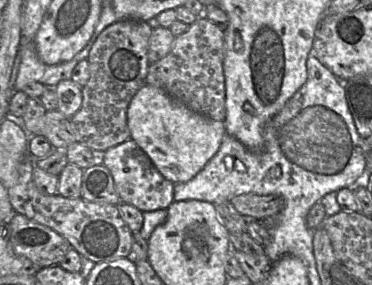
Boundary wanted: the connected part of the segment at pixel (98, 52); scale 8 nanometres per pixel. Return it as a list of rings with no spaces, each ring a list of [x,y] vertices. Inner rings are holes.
[[[119,20],[96,39],[87,58],[90,77],[82,88],[82,105],[71,117],[78,143],[92,151],[106,151],[130,139],[127,111],[133,97],[146,84],[152,31],[147,21]]]

